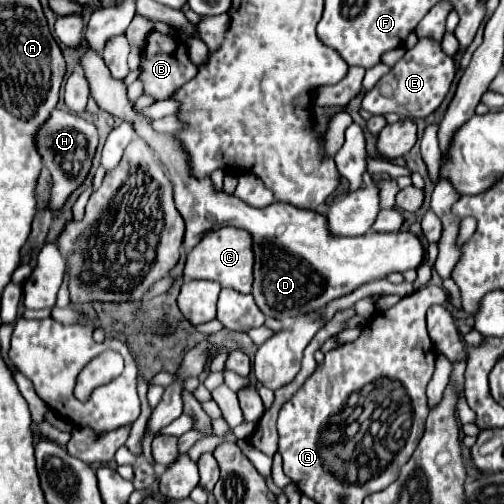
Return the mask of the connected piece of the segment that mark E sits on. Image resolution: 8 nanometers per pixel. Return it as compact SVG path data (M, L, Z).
M419 40L415 48L407 50L407 54L391 68L391 72L387 76L383 76L377 86L369 92L365 92L365 98L363 98L363 104L361 108L369 114L389 114L389 112L395 112L399 114L401 118L427 118L431 112L437 110L437 106L443 102L451 82L453 82L453 76L455 76L455 64L453 64L453 58L449 58L443 50L441 50L441 44L435 44L431 40Z

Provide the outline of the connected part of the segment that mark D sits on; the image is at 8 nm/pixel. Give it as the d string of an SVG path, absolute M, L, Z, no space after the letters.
M87 50L87 54L81 56L81 64L85 70L85 76L89 80L91 86L91 96L95 98L95 102L99 104L101 110L113 114L115 118L121 120L131 120L135 124L137 134L159 154L159 158L163 160L163 164L169 170L171 182L173 182L173 190L175 190L175 204L177 210L181 212L183 220L185 220L185 238L183 238L183 250L191 252L191 248L195 248L195 244L199 244L199 240L213 228L219 226L237 226L243 228L247 232L251 232L253 236L253 250L255 250L255 282L253 282L253 296L255 302L259 306L259 310L265 316L277 318L277 320L291 320L295 316L307 316L313 312L323 310L331 300L341 298L349 292L353 292L355 288L359 288L361 284L379 280L379 278L387 278L393 272L407 272L407 270L415 270L423 264L425 260L425 246L421 242L419 236L415 236L411 230L397 230L397 232L365 232L361 236L337 236L329 230L329 222L327 216L319 214L317 210L309 210L309 208L297 208L293 204L281 204L281 202L273 202L265 208L253 208L247 202L239 200L237 196L229 196L225 192L215 192L211 180L191 180L189 168L187 168L187 156L183 152L183 148L179 146L179 142L171 136L171 134L155 134L153 128L149 126L149 120L141 118L135 110L133 104L127 100L125 96L125 84L123 80L115 80L111 76L111 72L105 68L105 62L99 54Z

